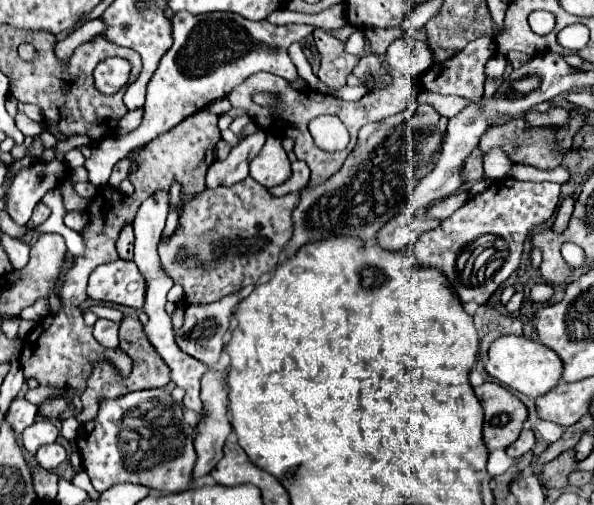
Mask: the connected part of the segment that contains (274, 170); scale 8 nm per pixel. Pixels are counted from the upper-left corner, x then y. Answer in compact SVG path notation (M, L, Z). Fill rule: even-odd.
M268 134L264 148L260 150L260 156L256 156L250 162L250 176L266 186L266 188L274 188L280 186L284 180L290 178L290 160L280 144L280 138L276 138L274 134Z

